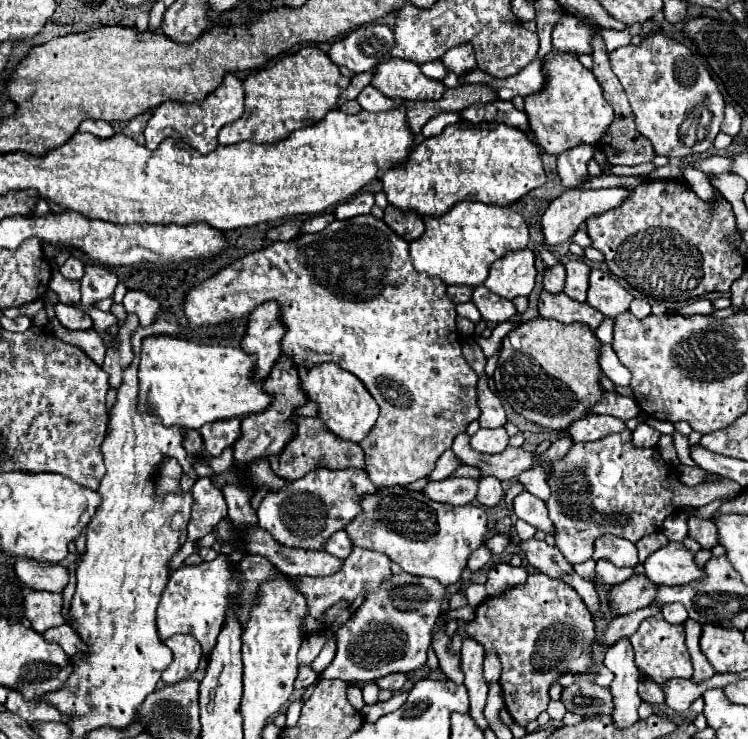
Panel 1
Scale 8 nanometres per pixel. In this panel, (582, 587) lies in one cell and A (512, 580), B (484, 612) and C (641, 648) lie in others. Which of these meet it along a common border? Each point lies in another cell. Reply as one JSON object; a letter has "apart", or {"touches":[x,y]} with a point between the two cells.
{"A":"apart","B":{"touches":[580,598]},"C":"apart"}

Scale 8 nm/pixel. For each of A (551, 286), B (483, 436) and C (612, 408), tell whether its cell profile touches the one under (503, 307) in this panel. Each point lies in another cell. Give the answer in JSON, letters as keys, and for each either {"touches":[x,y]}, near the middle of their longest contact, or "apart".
{"A":"apart","B":"apart","C":"apart"}

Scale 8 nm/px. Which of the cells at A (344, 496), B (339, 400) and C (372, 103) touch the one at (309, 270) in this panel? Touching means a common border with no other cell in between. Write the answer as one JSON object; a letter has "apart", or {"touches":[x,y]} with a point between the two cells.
{"A":{"touches":[369,478]},"B":{"touches":[360,381]},"C":"apart"}

